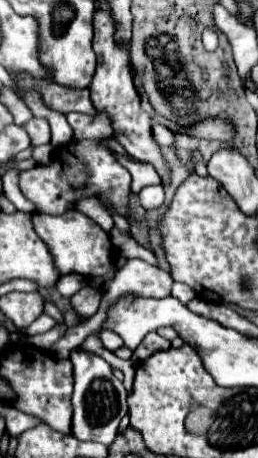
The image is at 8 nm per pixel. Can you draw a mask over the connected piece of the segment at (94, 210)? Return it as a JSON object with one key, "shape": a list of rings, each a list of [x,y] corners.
{"shape":[[[83,198],[77,203],[76,209],[97,222],[106,233],[111,234],[114,227],[113,218],[102,206],[99,199]]]}

